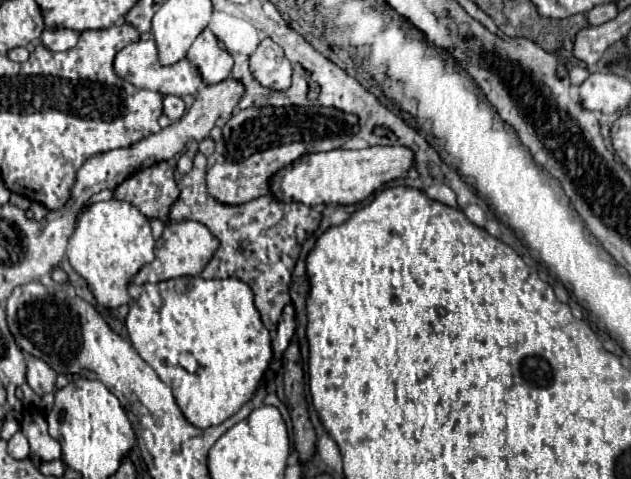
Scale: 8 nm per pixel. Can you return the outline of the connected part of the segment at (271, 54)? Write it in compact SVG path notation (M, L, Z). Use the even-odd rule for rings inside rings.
M270 38L262 40L250 56L250 72L258 84L270 88L272 92L284 92L292 84L292 66L282 48Z

